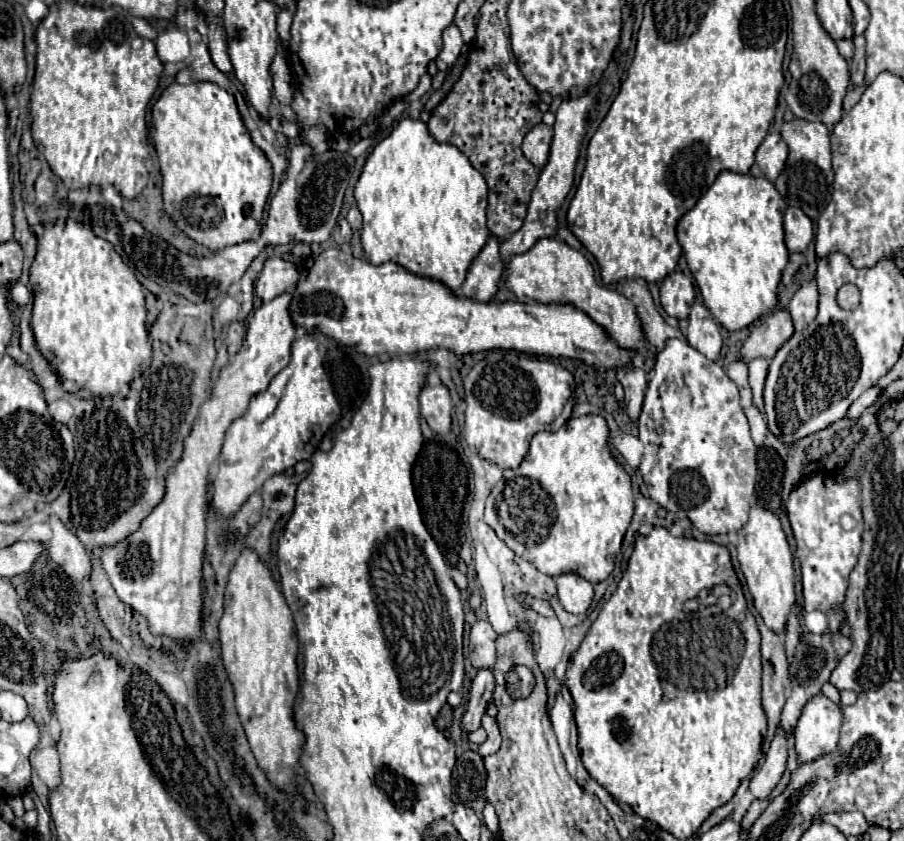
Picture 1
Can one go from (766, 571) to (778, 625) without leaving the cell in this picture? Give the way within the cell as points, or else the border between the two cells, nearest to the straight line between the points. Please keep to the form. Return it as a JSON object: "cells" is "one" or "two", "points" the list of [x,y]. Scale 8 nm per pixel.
{"cells":"one","points":[[778,620]]}

